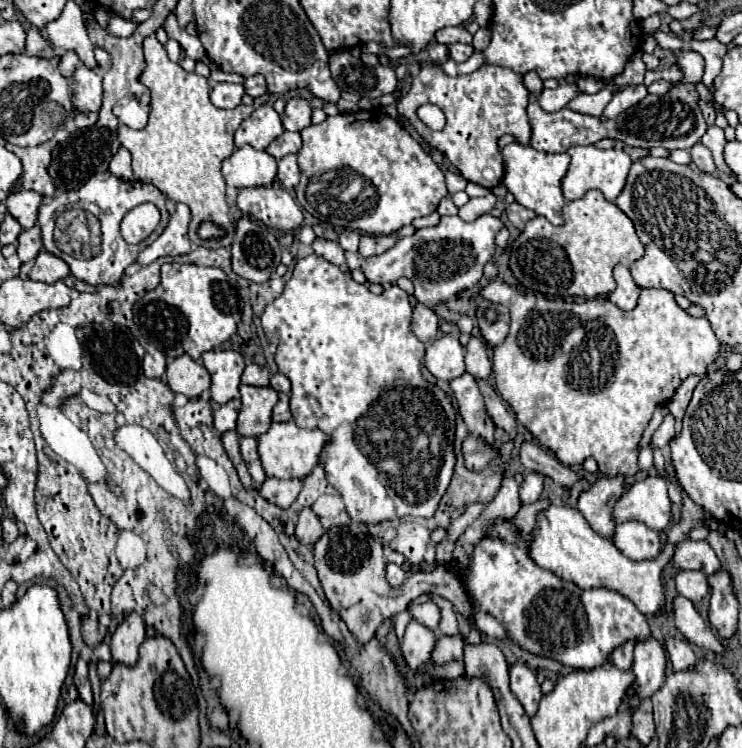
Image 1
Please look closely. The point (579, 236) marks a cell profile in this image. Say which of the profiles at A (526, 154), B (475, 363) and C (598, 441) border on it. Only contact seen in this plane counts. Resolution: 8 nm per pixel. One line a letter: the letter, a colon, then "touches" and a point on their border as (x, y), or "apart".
A: touches (551, 222)
B: apart
C: touches (546, 295)

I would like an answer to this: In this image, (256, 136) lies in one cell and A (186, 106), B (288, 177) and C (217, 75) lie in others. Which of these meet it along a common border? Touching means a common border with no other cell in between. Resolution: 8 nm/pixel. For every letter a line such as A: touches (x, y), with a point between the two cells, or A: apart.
A: touches (239, 127)
B: apart
C: apart

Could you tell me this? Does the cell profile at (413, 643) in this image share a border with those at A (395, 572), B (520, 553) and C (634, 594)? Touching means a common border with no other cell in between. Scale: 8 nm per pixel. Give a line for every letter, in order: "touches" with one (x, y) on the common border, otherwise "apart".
A: apart
B: apart
C: apart

